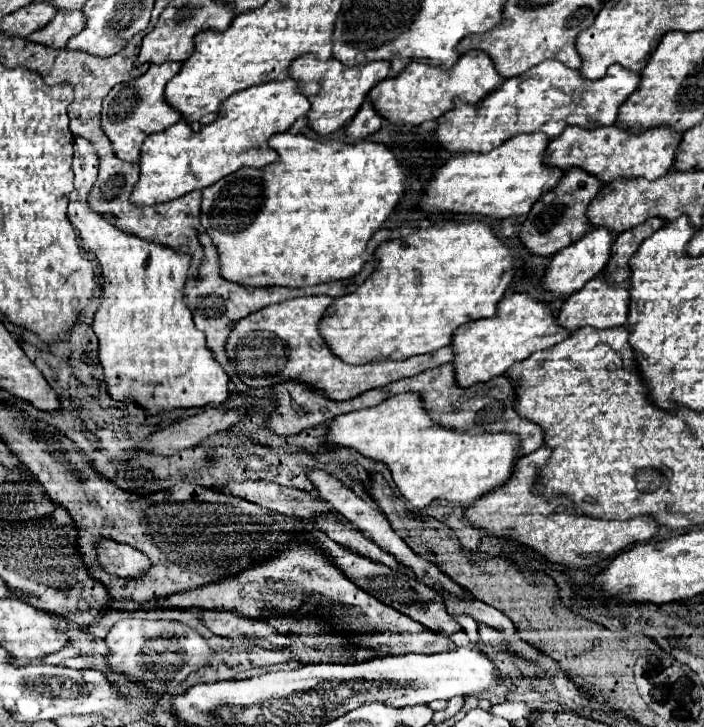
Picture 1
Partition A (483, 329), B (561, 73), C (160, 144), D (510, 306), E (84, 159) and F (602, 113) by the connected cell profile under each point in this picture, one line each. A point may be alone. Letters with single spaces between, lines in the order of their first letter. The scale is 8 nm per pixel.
A D
B F
C
E

